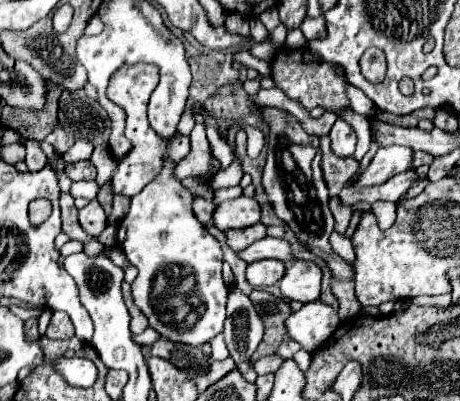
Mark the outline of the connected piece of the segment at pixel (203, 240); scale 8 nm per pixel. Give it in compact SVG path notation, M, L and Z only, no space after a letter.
M166 157L164 167L156 175L156 179L148 183L148 187L144 187L138 195L132 197L130 211L118 225L118 245L124 249L128 261L138 269L138 275L132 283L132 297L134 303L148 317L150 327L168 341L202 347L204 343L210 343L218 333L222 333L222 325L226 319L228 287L222 281L220 243L194 217L192 201L194 201L192 193L180 183L180 179L174 177L174 165Z

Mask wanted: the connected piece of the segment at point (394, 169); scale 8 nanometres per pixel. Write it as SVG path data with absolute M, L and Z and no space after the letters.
M388 145L380 147L370 165L354 179L356 189L382 185L390 177L406 171L412 165L412 149L406 149L402 145Z

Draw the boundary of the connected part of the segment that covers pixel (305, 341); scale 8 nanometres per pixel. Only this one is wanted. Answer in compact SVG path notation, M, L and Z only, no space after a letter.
M314 301L302 305L300 311L290 313L290 317L286 319L286 333L296 343L300 343L302 349L312 353L334 333L338 325L340 325L338 313L330 305Z

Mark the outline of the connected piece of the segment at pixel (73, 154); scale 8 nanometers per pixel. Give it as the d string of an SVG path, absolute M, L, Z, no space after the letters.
M76 141L76 143L72 145L72 149L64 153L64 161L68 163L68 161L82 161L82 159L90 159L92 149L94 149L94 145L90 145L88 141Z

